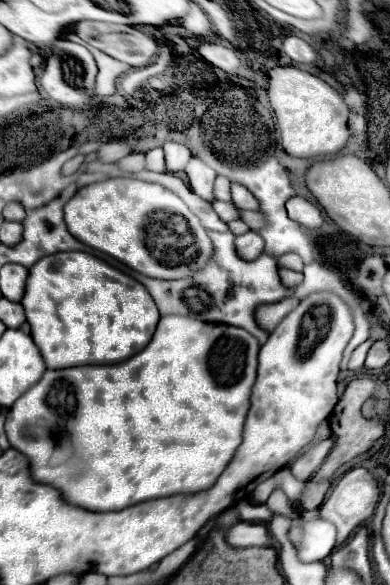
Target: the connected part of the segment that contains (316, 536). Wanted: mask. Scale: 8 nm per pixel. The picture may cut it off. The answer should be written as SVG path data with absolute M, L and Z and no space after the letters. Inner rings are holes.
M319 509L303 510L299 514L302 520L304 544L297 547L297 551L304 562L326 560L336 546L336 528L330 522L318 520L319 514Z

